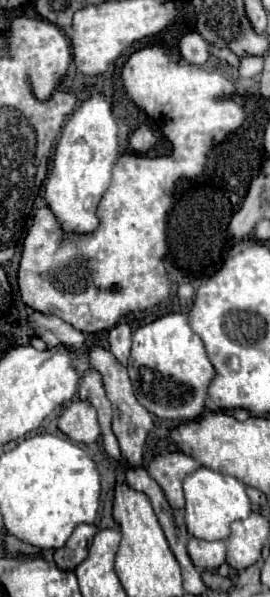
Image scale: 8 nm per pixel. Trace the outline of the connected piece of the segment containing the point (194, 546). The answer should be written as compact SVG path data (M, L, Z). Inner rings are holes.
M199 538L189 540L189 556L199 570L217 570L225 562L225 544Z

